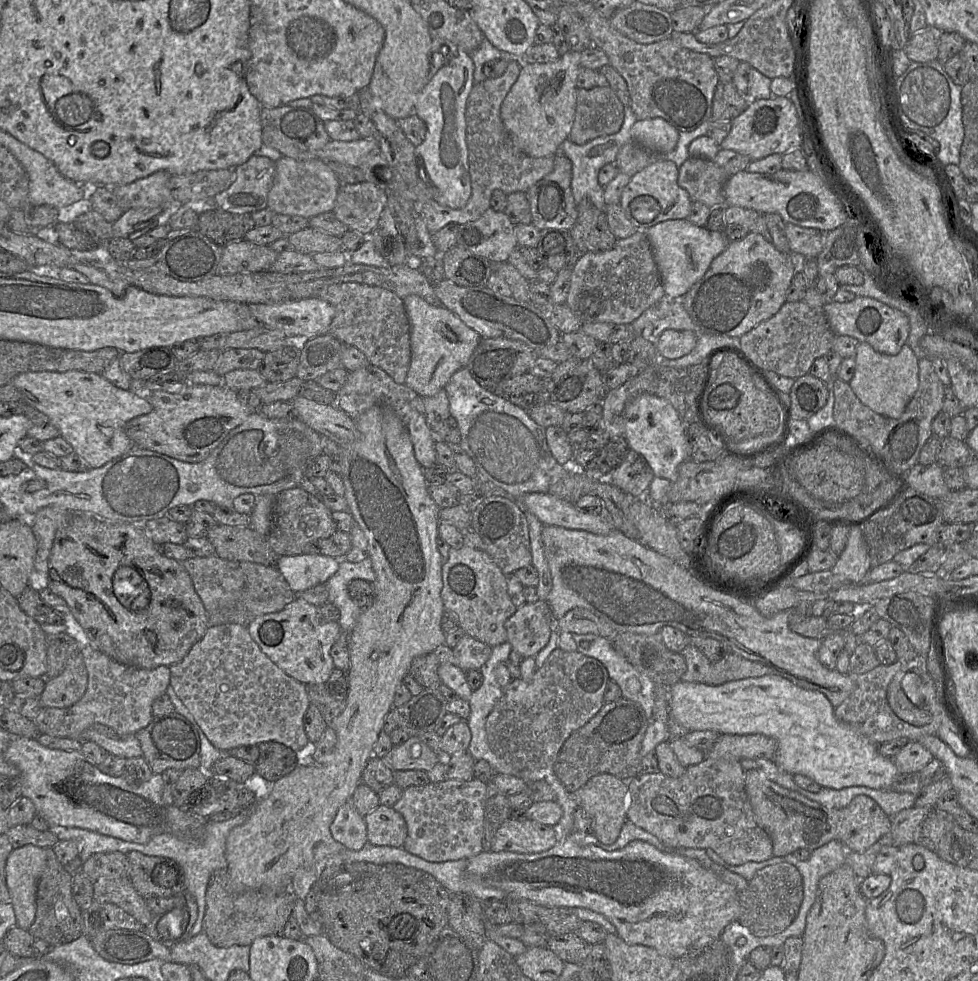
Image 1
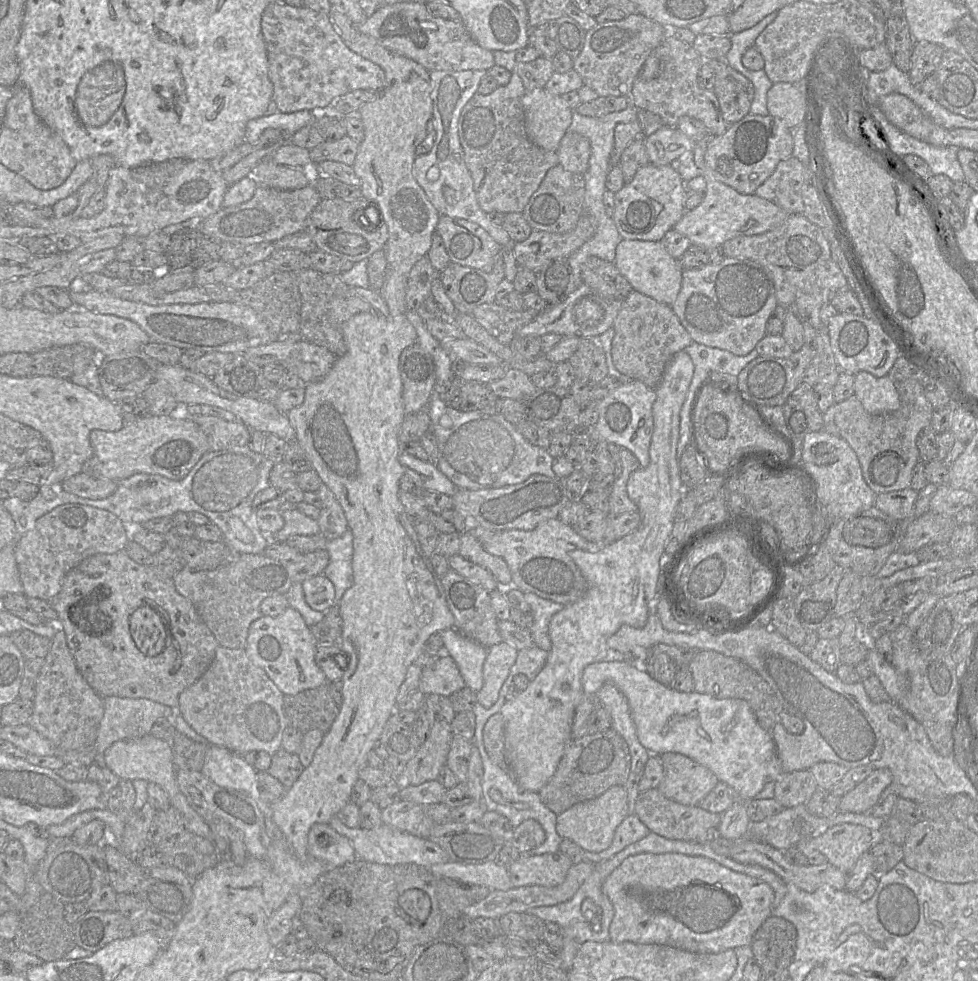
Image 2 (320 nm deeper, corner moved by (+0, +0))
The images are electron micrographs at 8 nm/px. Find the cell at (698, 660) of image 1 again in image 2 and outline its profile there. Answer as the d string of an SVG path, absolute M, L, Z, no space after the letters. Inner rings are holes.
M701 650L688 665L693 677L694 691L707 694L717 699L736 698L745 700L752 709L758 724L770 732L778 723L791 734L799 735L804 731L803 721L789 714L782 706L769 684L747 664L721 653Z

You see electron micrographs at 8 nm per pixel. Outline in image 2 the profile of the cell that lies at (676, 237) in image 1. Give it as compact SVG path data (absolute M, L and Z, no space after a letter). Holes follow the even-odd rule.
M622 239L616 247L614 264L633 290L669 306L675 302L681 288L683 270L678 259L671 257L660 241Z

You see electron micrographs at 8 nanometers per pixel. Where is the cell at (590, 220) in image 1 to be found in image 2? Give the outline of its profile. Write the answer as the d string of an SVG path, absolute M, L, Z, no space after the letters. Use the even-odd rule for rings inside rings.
M589 256L581 265L580 282L590 287L605 300L624 301L633 291L630 283L620 273L614 262Z

